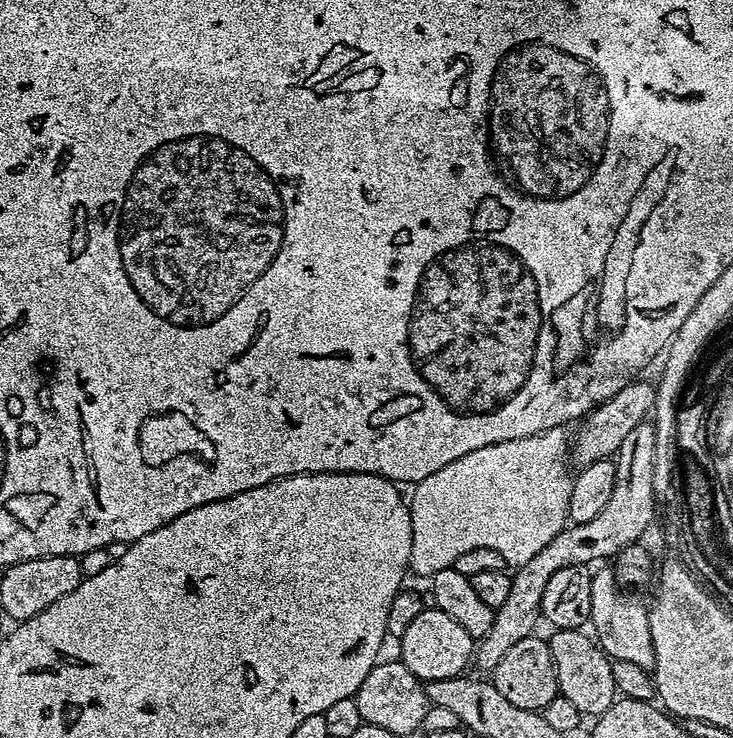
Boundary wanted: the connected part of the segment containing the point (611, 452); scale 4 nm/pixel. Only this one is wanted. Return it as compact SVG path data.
M637 378L631 384L627 384L614 398L610 398L604 404L599 404L592 412L583 417L580 429L570 440L570 460L577 469L590 466L590 462L598 462L615 457L620 451L622 442L634 426L645 423L649 419L650 413L656 407L656 385L650 379Z

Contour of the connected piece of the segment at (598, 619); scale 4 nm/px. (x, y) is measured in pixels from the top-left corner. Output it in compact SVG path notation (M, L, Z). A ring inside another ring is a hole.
M612 570L610 572L597 571L593 575L591 631L594 633L596 643L607 654L609 660L631 662L642 666L642 670L652 672L656 663L654 662L654 642L650 638L648 608L640 605L626 593L620 592L619 583L621 581L617 573Z

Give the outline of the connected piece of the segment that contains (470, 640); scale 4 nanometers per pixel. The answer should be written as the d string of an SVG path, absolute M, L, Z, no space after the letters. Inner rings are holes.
M435 606L424 607L422 614L418 614L414 622L410 622L406 634L398 637L398 644L398 659L408 667L410 674L414 674L421 682L459 676L467 669L464 667L470 664L474 656L474 638L466 634L466 630L458 622L454 622L450 614L438 610Z

